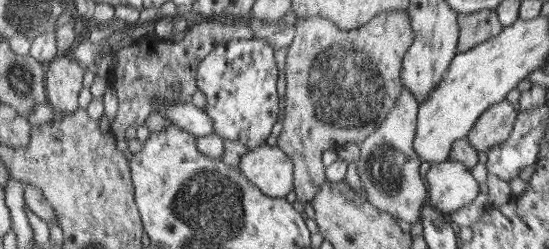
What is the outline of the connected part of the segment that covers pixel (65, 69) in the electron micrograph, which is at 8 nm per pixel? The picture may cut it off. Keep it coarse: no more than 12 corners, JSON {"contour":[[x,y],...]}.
{"contour":[[68,54],[44,68],[46,103],[77,110],[83,69]]}

